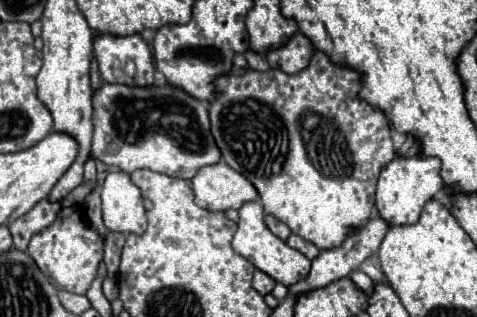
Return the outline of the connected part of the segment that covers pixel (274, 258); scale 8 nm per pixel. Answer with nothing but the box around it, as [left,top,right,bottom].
[233,202,311,286]

